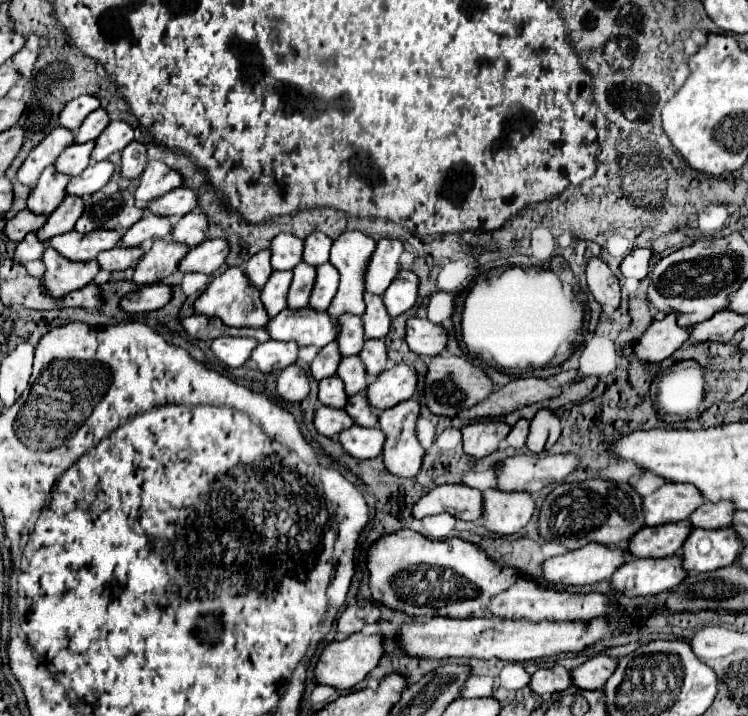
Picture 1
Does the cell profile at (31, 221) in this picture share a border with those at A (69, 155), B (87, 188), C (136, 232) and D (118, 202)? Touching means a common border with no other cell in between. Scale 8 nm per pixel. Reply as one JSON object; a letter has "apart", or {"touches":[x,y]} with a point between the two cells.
{"A":"apart","B":"apart","C":"apart","D":"apart"}

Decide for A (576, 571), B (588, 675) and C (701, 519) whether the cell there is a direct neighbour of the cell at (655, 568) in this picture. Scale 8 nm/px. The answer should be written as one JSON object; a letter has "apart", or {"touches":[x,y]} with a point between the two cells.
{"A":{"touches":[619,567]},"B":"apart","C":"apart"}

